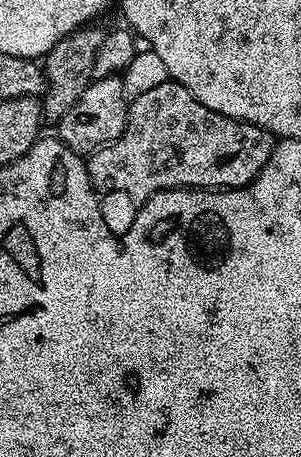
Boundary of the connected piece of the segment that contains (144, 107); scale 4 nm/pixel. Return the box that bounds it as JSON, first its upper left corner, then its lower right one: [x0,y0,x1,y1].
[86,79,276,203]

